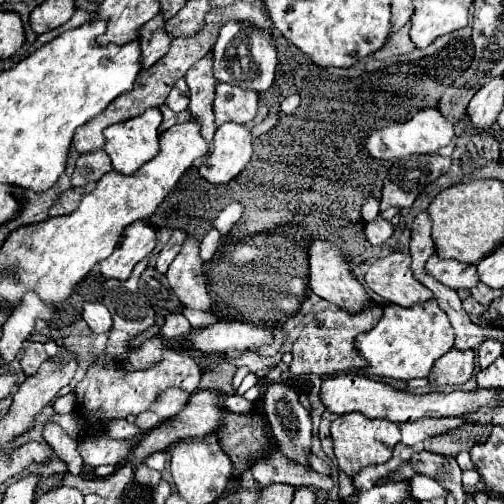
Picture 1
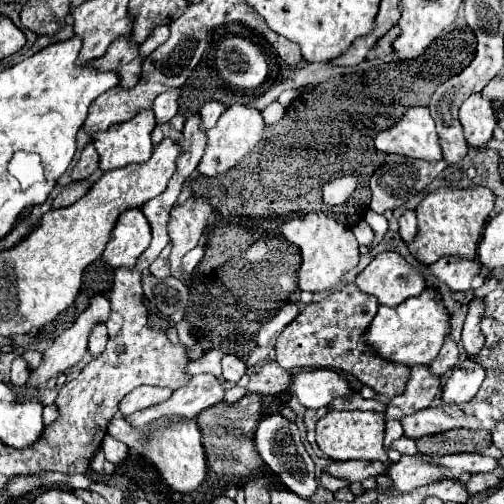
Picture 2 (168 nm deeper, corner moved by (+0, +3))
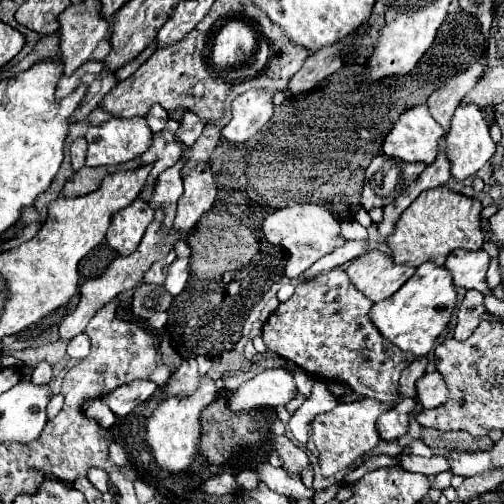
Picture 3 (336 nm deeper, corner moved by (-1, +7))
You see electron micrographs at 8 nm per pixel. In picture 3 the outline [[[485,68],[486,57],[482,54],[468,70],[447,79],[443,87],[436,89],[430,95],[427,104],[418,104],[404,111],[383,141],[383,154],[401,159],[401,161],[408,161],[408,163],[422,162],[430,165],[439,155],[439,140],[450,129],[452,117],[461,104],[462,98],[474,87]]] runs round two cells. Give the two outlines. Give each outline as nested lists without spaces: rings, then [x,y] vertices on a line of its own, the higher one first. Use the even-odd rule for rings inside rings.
[[[482,54],[468,70],[447,79],[443,87],[439,87],[430,95],[427,100],[428,110],[445,131],[450,129],[452,117],[462,98],[474,87],[485,68],[486,57]]]
[[[418,104],[396,120],[383,141],[383,154],[408,163],[430,165],[439,155],[439,140],[445,134],[427,104]]]

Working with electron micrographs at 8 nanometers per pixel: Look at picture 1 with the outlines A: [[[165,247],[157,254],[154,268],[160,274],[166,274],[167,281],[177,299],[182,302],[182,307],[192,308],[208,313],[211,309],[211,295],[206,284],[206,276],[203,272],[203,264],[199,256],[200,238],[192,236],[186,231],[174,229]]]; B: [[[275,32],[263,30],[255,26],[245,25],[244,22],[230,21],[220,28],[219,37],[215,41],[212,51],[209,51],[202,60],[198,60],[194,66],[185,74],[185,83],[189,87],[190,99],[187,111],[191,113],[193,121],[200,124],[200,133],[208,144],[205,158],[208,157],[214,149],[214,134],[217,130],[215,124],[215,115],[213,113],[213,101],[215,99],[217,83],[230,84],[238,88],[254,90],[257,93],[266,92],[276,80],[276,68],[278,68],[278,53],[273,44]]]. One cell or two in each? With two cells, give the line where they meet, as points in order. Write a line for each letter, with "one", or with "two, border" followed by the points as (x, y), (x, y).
A: two, border (187, 234), (176, 256), (170, 262), (166, 273)
B: two, border (212, 51), (212, 75), (218, 82)

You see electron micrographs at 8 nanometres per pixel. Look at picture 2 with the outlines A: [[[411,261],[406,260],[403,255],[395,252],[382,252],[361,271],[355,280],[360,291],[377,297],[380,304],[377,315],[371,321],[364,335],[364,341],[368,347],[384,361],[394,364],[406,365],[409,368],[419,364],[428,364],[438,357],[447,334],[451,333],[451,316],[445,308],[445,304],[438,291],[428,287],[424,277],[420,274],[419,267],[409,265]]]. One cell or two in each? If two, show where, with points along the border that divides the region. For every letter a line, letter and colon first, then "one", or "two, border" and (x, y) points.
A: two, border (427, 285), (419, 295), (411, 296), (400, 304), (395, 306), (380, 305)

